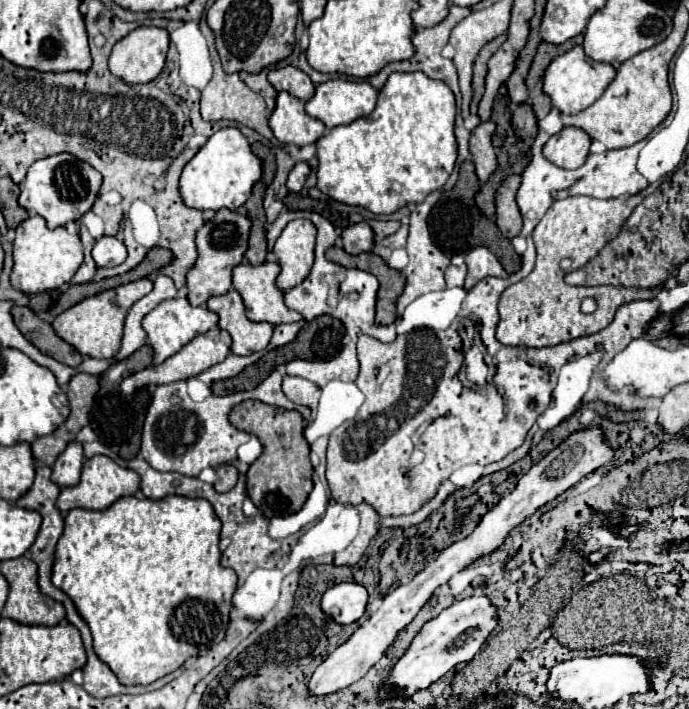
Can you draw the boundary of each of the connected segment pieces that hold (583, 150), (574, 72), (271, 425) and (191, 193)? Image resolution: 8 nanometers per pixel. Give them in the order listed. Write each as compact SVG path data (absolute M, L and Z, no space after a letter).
M562 128L544 144L544 156L566 170L580 168L586 162L590 136L580 128Z
M574 46L568 52L556 56L544 72L544 94L550 96L552 106L556 106L562 114L576 114L596 102L608 84L614 80L616 70L604 62L594 62L582 50L582 46Z
M244 400L244 402L240 402L238 406L232 408L230 422L238 430L254 434L262 442L262 446L264 446L264 452L260 454L260 458L256 458L250 464L248 474L246 474L246 490L248 490L248 496L252 498L252 502L262 510L262 514L266 518L272 518L272 516L290 516L290 514L298 512L302 508L302 504L306 502L310 490L312 490L310 448L308 448L308 442L302 436L302 416L300 416L300 412L282 410L282 408L268 406L268 404L258 402L258 400Z
M220 128L208 138L208 142L196 152L196 156L184 166L178 186L186 206L196 210L236 210L252 192L252 186L260 180L262 168L256 154L252 154L248 140L238 128Z

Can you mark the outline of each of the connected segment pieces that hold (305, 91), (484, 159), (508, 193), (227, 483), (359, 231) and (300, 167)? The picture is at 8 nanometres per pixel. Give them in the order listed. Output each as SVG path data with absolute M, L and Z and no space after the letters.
M282 66L282 68L270 68L268 80L276 90L286 90L288 94L308 100L314 94L314 84L312 80L294 66Z
M482 122L472 130L470 136L470 154L472 154L472 162L476 166L476 176L480 182L486 182L488 176L496 170L498 162L496 162L496 154L494 154L494 146L492 146L492 132L494 132L494 122Z
M510 174L496 190L496 224L506 238L514 238L522 230L522 216L514 200L518 186L520 174Z
M224 464L216 468L218 474L218 482L214 484L216 492L228 492L230 488L234 488L236 480L238 480L238 470L232 464Z
M366 222L348 226L342 232L342 242L344 242L344 250L348 254L360 254L360 252L370 252L374 246L374 232Z
M298 162L298 164L292 168L292 172L290 172L288 180L286 180L288 190L290 190L290 192L300 192L302 186L304 186L304 182L306 182L306 176L308 176L308 174L310 174L310 166L308 166L306 162Z

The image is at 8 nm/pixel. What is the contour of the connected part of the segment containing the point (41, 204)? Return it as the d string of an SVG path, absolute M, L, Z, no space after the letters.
M56 154L42 160L36 160L26 174L26 180L20 184L20 206L30 214L40 214L46 220L48 228L64 226L70 220L78 220L84 212L92 208L96 192L100 188L102 174L90 164L74 158L72 154Z

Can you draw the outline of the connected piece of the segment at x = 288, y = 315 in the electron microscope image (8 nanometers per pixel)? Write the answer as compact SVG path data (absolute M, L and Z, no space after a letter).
M242 262L232 272L232 284L242 296L246 304L246 316L254 322L268 322L268 324L284 324L284 322L298 322L300 314L288 310L282 292L274 286L274 280L280 272L276 262L264 262L260 266L252 266Z

